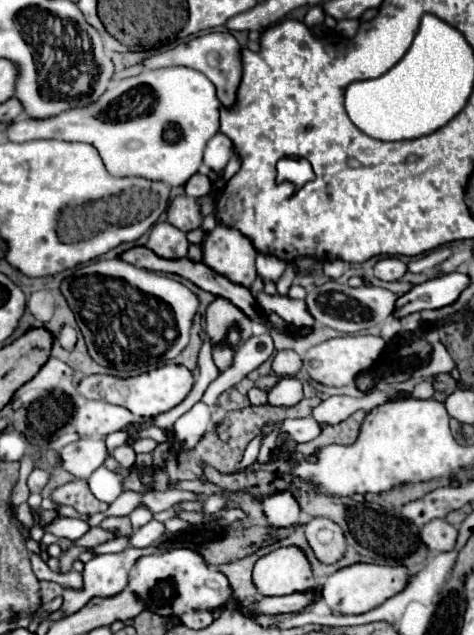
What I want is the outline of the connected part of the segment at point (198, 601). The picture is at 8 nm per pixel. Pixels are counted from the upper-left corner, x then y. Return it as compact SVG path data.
M172 549L142 557L138 561L138 575L128 581L128 587L140 597L140 601L144 601L146 609L160 615L180 615L190 609L212 611L214 607L226 603L230 595L228 579L218 571L210 571L204 559L190 549Z

